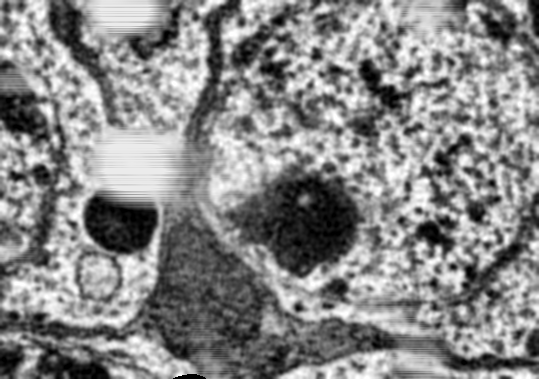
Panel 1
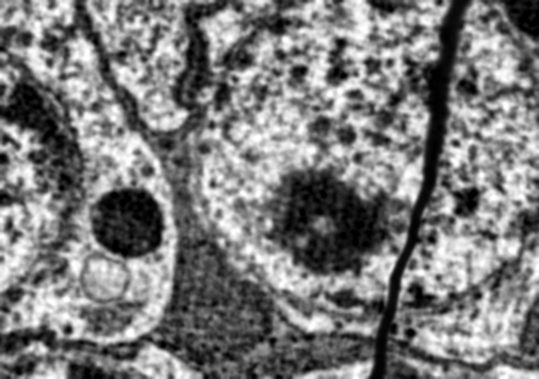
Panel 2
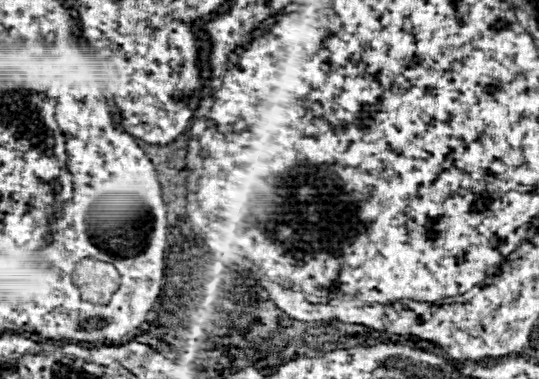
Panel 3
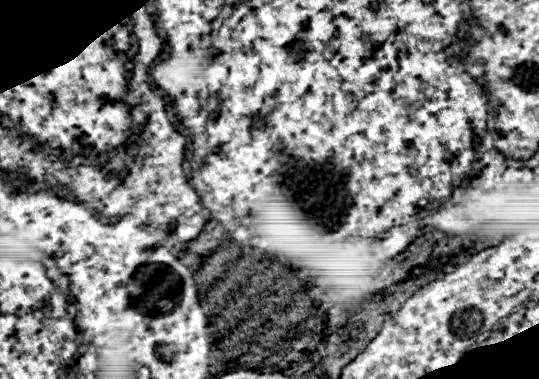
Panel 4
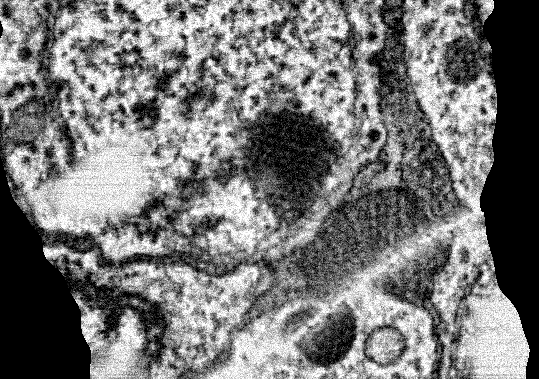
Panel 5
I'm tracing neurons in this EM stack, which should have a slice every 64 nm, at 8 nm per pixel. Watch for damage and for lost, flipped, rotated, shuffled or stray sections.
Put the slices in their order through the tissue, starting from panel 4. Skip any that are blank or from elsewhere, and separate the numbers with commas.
4, 5, 1, 3, 2

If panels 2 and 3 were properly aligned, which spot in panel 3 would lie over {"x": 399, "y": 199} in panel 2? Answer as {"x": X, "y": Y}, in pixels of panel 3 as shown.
{"x": 386, "y": 191}

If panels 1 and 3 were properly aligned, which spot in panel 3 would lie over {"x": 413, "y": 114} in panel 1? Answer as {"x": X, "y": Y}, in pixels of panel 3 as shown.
{"x": 415, "y": 108}

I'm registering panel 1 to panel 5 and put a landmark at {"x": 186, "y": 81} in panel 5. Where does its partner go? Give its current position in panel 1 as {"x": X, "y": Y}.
{"x": 391, "y": 128}

